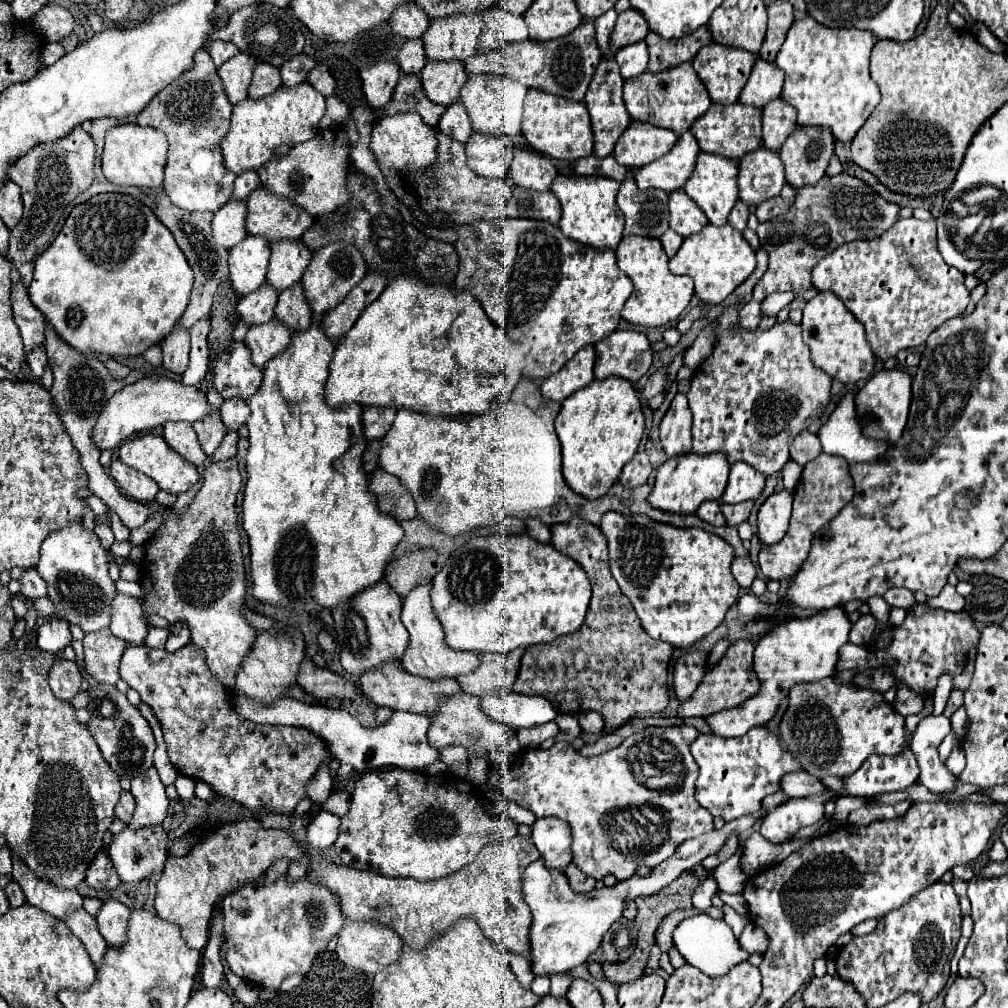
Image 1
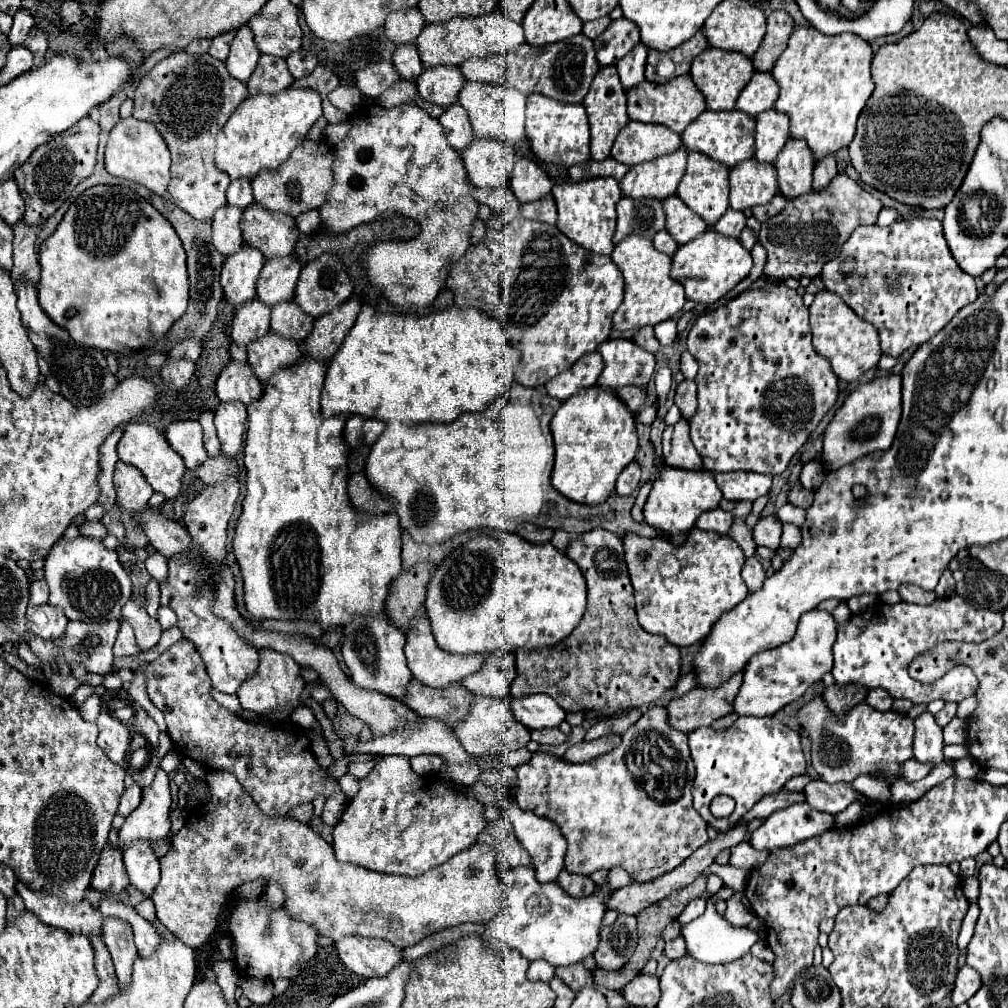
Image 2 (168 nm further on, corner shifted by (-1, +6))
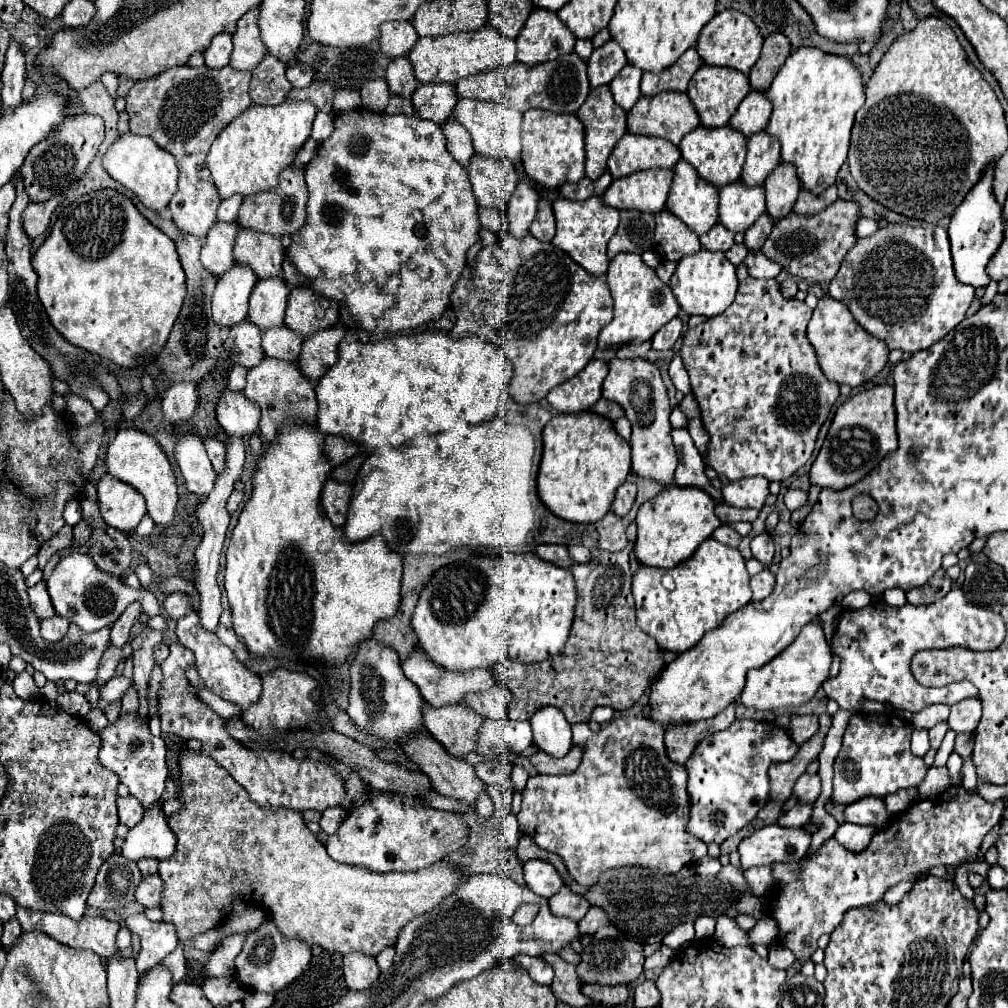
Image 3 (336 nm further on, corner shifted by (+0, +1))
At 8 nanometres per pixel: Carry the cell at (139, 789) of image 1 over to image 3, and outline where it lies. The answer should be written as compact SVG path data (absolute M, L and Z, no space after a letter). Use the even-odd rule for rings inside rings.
M155 804L147 808L143 820L127 832L121 854L133 862L141 858L163 860L175 852L175 844L177 840L167 824L167 818Z

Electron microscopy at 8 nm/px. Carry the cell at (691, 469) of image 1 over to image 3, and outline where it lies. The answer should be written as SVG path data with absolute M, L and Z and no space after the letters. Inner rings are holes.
M667 486L655 498L641 504L635 524L637 560L649 566L673 568L681 560L687 560L697 550L697 546L707 540L717 526L721 526L721 520L715 516L715 500L701 488Z

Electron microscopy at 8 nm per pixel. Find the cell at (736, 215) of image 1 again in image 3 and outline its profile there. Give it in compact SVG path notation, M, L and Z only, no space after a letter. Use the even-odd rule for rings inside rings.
M715 224L707 234L701 236L701 244L703 248L711 250L711 252L727 252L733 244L735 244L735 232L731 232L729 228L721 226L721 224Z

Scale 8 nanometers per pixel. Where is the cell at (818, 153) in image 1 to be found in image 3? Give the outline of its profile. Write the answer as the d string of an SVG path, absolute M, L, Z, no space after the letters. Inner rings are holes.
M781 162L765 180L765 194L767 194L767 212L773 220L787 216L801 192L801 182L793 164Z

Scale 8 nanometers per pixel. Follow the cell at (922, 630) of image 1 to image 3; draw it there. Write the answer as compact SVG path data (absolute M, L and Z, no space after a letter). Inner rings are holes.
M951 588L951 592L929 606L893 608L881 600L861 608L843 610L837 630L831 640L833 652L841 660L839 674L823 682L827 698L835 700L839 708L859 708L861 700L877 700L891 704L899 710L919 712L929 704L955 704L963 698L977 696L973 684L949 684L947 688L925 688L911 678L909 662L911 656L925 648L949 648L965 646L971 650L995 650L1005 638L1005 624L999 614L973 606L963 596L961 588Z

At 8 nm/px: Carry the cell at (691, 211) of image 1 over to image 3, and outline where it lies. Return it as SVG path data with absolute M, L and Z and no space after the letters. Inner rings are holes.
M661 210L655 214L655 244L653 250L663 258L663 260L681 260L687 254L699 252L701 242L699 236L689 232L689 228L683 224L681 218L677 218L669 210Z

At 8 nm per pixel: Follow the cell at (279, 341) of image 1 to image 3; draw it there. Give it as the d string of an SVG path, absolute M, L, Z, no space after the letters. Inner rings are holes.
M265 356L261 360L261 364L257 364L255 368L251 368L247 372L247 386L245 386L243 394L249 396L249 400L253 400L255 404L261 406L259 430L265 436L265 440L273 440L277 436L277 430L287 416L303 420L303 422L315 422L315 414L317 414L315 390L309 384L309 380L301 374L301 370L295 362Z

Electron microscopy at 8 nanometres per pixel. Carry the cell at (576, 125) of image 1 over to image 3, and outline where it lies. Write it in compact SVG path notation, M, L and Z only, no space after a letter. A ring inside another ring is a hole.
M529 110L523 114L523 166L531 180L541 186L561 186L585 176L585 132L575 114Z

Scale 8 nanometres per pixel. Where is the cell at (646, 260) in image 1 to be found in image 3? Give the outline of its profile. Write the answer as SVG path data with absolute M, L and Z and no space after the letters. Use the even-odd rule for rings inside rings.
M629 252L617 254L609 264L607 282L611 288L611 296L615 300L615 316L601 330L599 348L651 340L653 334L661 326L665 326L671 318L675 318L679 312L679 304L677 304L671 288L667 288L667 284L663 284L657 278L655 270L651 266L647 266L639 254L629 254Z

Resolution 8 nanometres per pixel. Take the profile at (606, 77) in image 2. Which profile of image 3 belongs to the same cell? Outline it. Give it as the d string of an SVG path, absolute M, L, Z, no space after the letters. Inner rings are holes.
M607 84L591 88L585 104L577 112L579 120L585 126L585 150L587 150L587 164L585 164L585 176L595 180L607 170L607 158L613 150L613 146L627 134L627 112L619 108L613 100L613 94Z

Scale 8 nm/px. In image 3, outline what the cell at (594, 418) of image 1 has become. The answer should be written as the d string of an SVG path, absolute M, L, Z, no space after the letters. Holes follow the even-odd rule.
M595 412L557 414L543 428L543 460L537 490L543 504L555 516L573 522L597 522L609 512L615 490L631 472L631 446L617 432L609 418Z

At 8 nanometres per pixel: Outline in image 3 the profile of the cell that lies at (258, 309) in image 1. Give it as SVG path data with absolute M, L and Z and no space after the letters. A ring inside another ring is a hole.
M243 320L231 326L229 338L225 340L223 346L235 364L253 368L265 356L261 348L261 336L263 336L263 330L259 326L255 326L251 320Z

